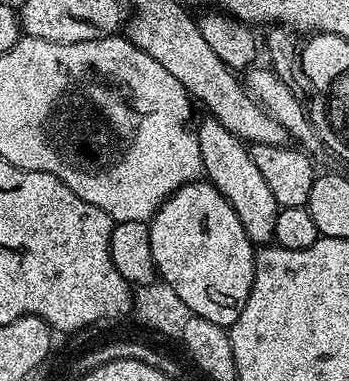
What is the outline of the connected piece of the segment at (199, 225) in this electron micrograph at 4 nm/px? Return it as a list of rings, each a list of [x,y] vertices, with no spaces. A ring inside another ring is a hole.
[[[198,179],[172,193],[148,227],[160,280],[171,286],[193,315],[224,327],[233,325],[251,295],[255,246],[231,203],[208,180]]]

